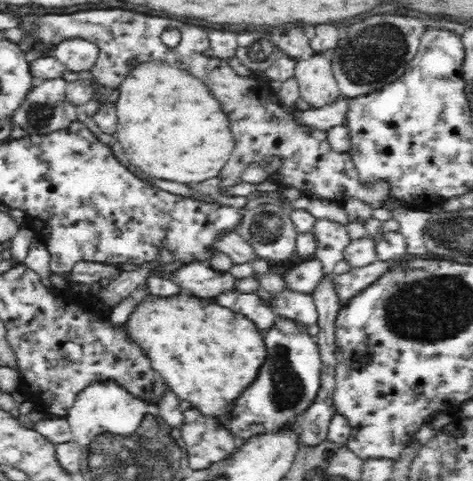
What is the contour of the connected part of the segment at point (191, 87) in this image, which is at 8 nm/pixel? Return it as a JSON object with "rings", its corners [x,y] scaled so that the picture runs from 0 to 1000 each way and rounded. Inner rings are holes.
{"rings":[[[321,123],[321,127],[300,127],[292,135],[283,137],[271,148],[271,156],[262,160],[262,168],[256,168],[247,185],[254,189],[249,210],[245,210],[245,237],[247,237],[247,272],[245,285],[249,285],[249,297],[262,308],[266,324],[273,335],[288,347],[296,347],[300,358],[319,368],[321,372],[347,372],[381,383],[410,383],[425,380],[446,370],[461,370],[465,351],[474,347],[482,328],[486,328],[488,316],[497,306],[497,291],[486,272],[486,256],[482,243],[471,235],[469,216],[457,206],[446,185],[410,152],[402,152],[385,137],[364,135],[355,127],[342,127],[340,123]]]}

